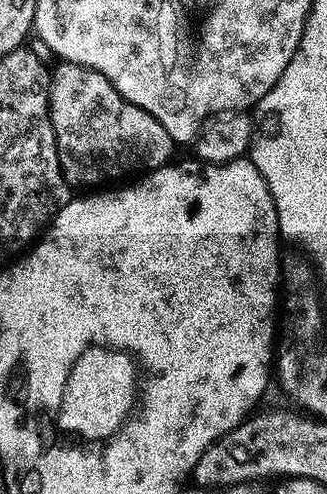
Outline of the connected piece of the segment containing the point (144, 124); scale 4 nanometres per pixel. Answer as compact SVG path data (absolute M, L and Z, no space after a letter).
M58 63L58 66L53 66L50 78L50 122L56 135L62 174L71 187L102 187L117 182L114 181L117 177L126 177L129 173L141 174L143 171L160 169L163 165L171 164L173 157L170 156L176 149L172 135L160 127L157 119L148 115L148 111L136 107L136 103L128 103L128 99L124 99L124 95L120 95L120 91L116 91L116 87L112 87L104 75L100 75L100 71L83 65Z

